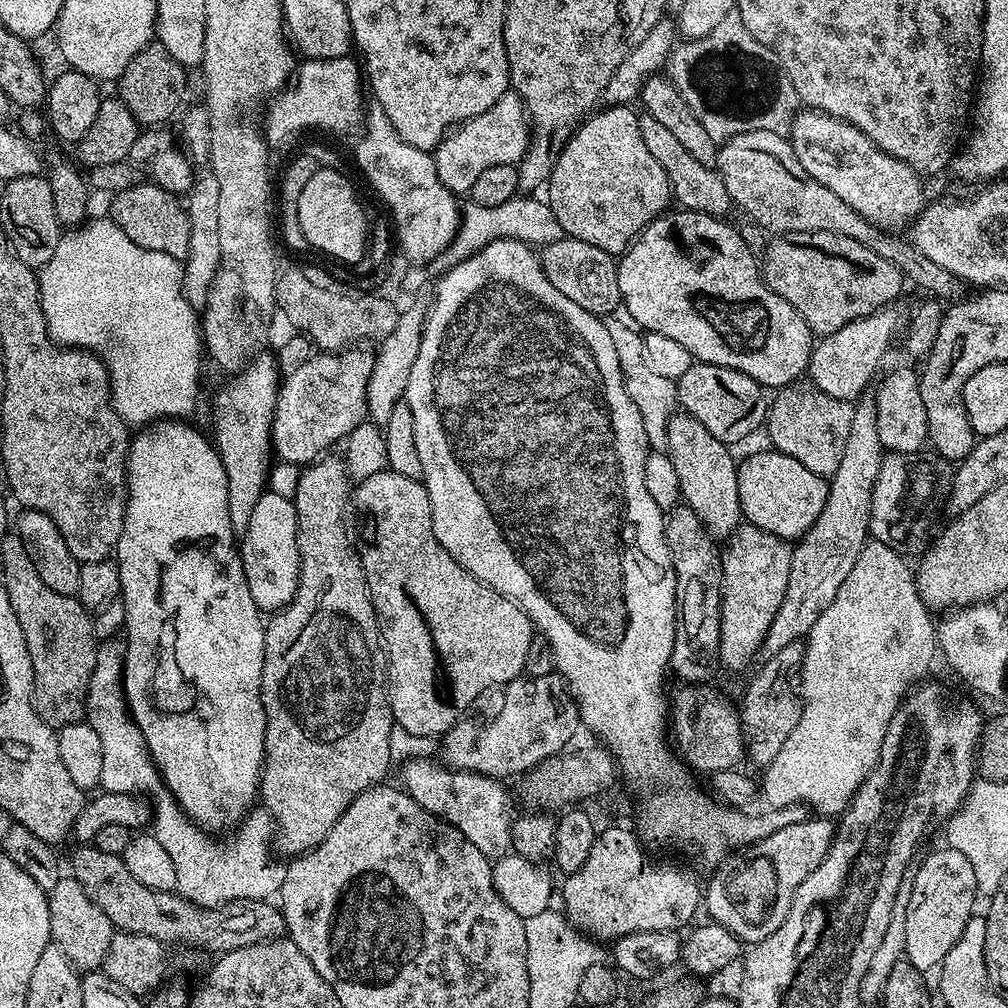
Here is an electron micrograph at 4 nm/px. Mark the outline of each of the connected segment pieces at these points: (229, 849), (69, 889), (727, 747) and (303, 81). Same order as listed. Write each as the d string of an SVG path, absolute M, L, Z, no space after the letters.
M165 798L165 800L153 802L152 812L150 808L150 834L154 838L158 838L160 845L166 849L166 854L170 854L171 860L174 861L176 892L179 895L185 896L187 900L200 905L201 908L215 908L225 898L228 900L268 900L279 893L282 878L286 878L286 867L272 857L270 846L272 844L273 848L274 844L273 818L266 810L259 811L253 811L244 817L238 831L232 834L237 834L237 836L232 836L229 840L211 840L208 837L211 835L205 829L196 827L183 812L174 810L171 799Z
M71 874L61 875L60 881L54 885L54 890L47 892L48 909L50 910L51 943L57 944L66 954L66 958L76 968L77 972L94 972L104 967L106 950L110 950L113 927L110 918L98 910L98 906L82 890L82 886Z
M680 686L676 693L670 696L670 732L676 735L674 748L682 757L689 769L697 768L700 772L715 774L735 769L736 764L746 756L746 745L744 742L744 730L740 727L740 713L735 707L728 705L724 696L719 696L712 686Z
M351 55L329 60L305 59L297 67L291 83L284 91L277 92L267 105L268 113L264 116L264 124L262 120L262 131L269 145L276 146L287 136L292 136L295 132L304 132L307 128L325 128L326 131L332 132L335 128L348 128L351 124L361 123L362 68L352 59Z

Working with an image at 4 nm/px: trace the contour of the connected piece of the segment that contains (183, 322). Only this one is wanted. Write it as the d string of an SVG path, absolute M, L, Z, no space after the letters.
M92 218L61 235L54 258L50 258L50 262L39 269L38 279L40 301L48 323L49 336L55 343L65 348L82 348L96 353L104 361L108 374L112 377L112 405L116 407L116 413L123 418L125 424L139 430L165 418L188 418L196 408L196 395L200 392L200 384L196 379L200 376L200 356L202 360L202 328L192 303L184 293L184 266L181 261L175 260L170 254L162 254L158 250L146 250L130 242L130 238L126 238L124 231L111 218L104 220Z

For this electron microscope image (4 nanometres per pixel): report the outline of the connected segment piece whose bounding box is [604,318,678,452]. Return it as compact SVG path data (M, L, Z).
M605 319L604 325L610 334L610 342L614 342L614 351L618 353L618 362L624 375L624 385L630 394L630 402L634 402L634 406L638 406L638 414L642 414L642 430L646 430L649 449L653 452L667 452L668 423L678 404L676 381L662 378L652 369L650 362L646 362L646 342L643 335L627 319L616 319Z

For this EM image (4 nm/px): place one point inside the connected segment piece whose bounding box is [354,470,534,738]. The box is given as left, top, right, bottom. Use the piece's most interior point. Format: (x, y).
(447, 637)

